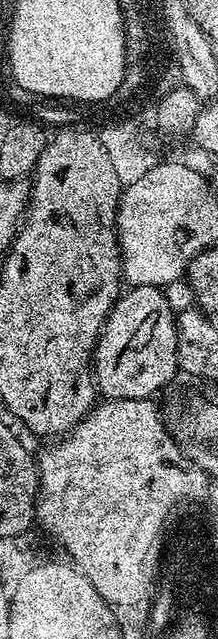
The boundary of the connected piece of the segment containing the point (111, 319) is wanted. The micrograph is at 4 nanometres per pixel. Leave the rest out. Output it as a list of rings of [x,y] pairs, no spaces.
[[[134,285],[126,288],[121,296],[117,298],[113,305],[113,310],[107,315],[105,326],[102,327],[101,333],[97,337],[97,347],[93,351],[91,358],[91,368],[93,371],[93,380],[96,384],[98,394],[102,398],[118,401],[119,399],[153,399],[156,393],[160,391],[164,385],[169,385],[173,381],[173,376],[178,376],[179,366],[177,364],[177,319],[173,308],[167,303],[164,292],[155,285]]]

